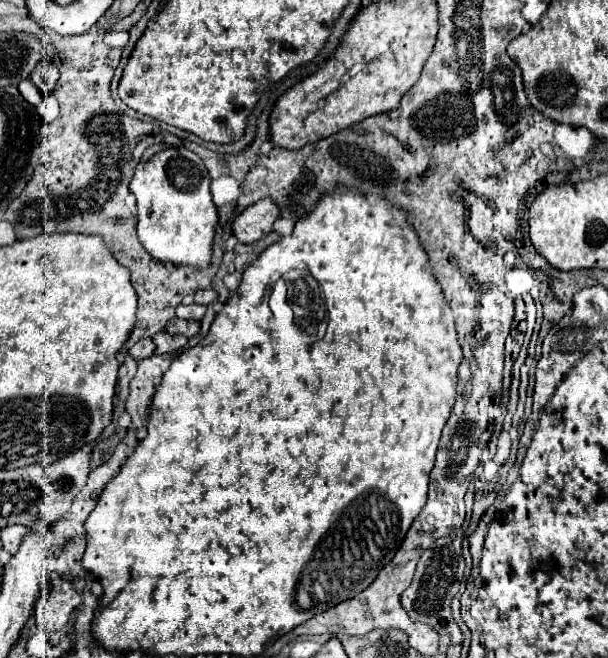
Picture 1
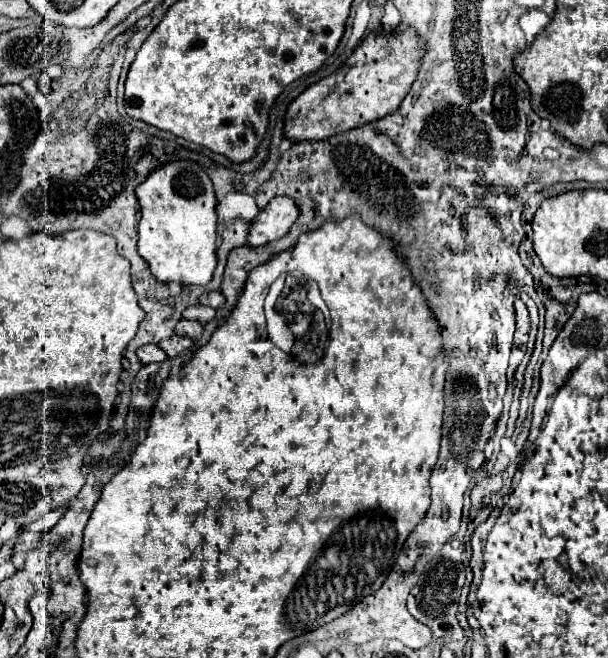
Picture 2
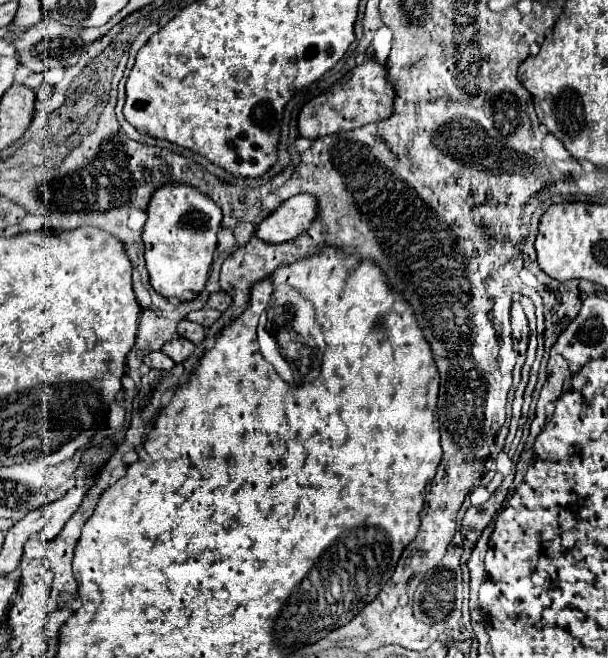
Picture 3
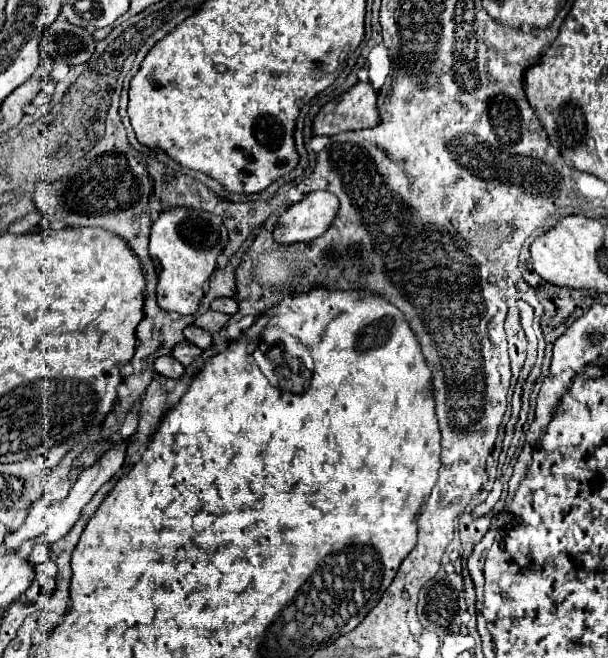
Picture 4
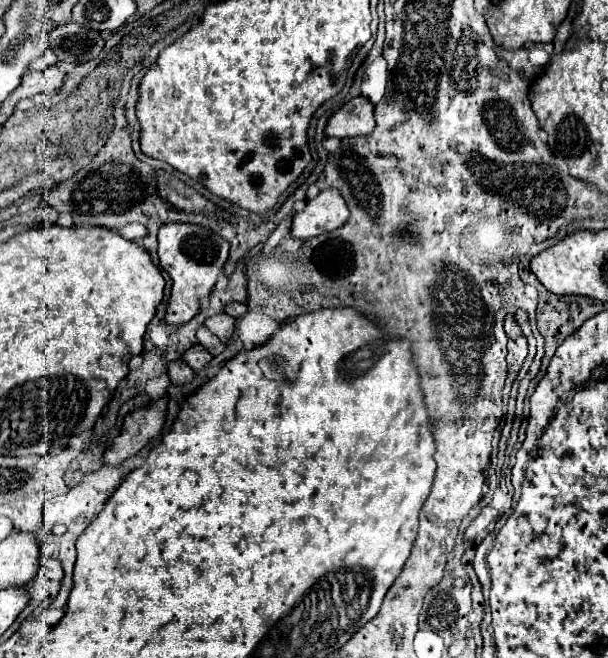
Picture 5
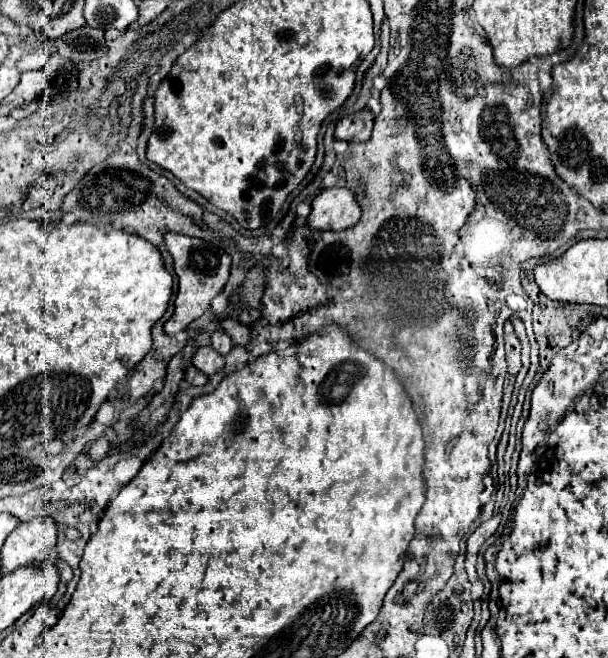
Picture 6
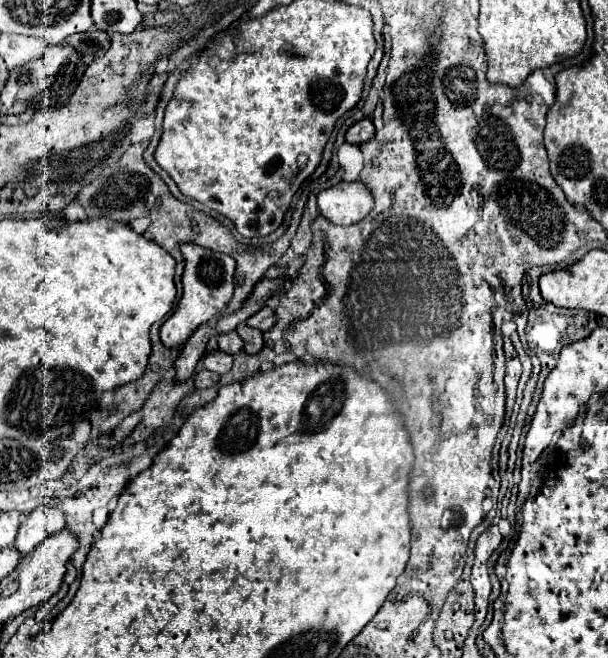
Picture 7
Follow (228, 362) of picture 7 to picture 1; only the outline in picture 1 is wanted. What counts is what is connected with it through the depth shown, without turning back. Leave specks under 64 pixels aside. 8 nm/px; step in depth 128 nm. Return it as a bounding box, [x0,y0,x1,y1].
[152,332,188,354]

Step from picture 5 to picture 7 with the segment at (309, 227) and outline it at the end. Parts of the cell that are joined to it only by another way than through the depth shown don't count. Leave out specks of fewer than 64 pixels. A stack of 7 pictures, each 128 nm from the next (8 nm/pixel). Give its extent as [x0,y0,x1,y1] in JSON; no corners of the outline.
[318,182,372,226]

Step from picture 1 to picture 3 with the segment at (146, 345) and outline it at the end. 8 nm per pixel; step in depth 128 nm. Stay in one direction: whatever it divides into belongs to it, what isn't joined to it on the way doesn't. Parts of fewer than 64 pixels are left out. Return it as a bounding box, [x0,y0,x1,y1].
[144,352,174,370]

